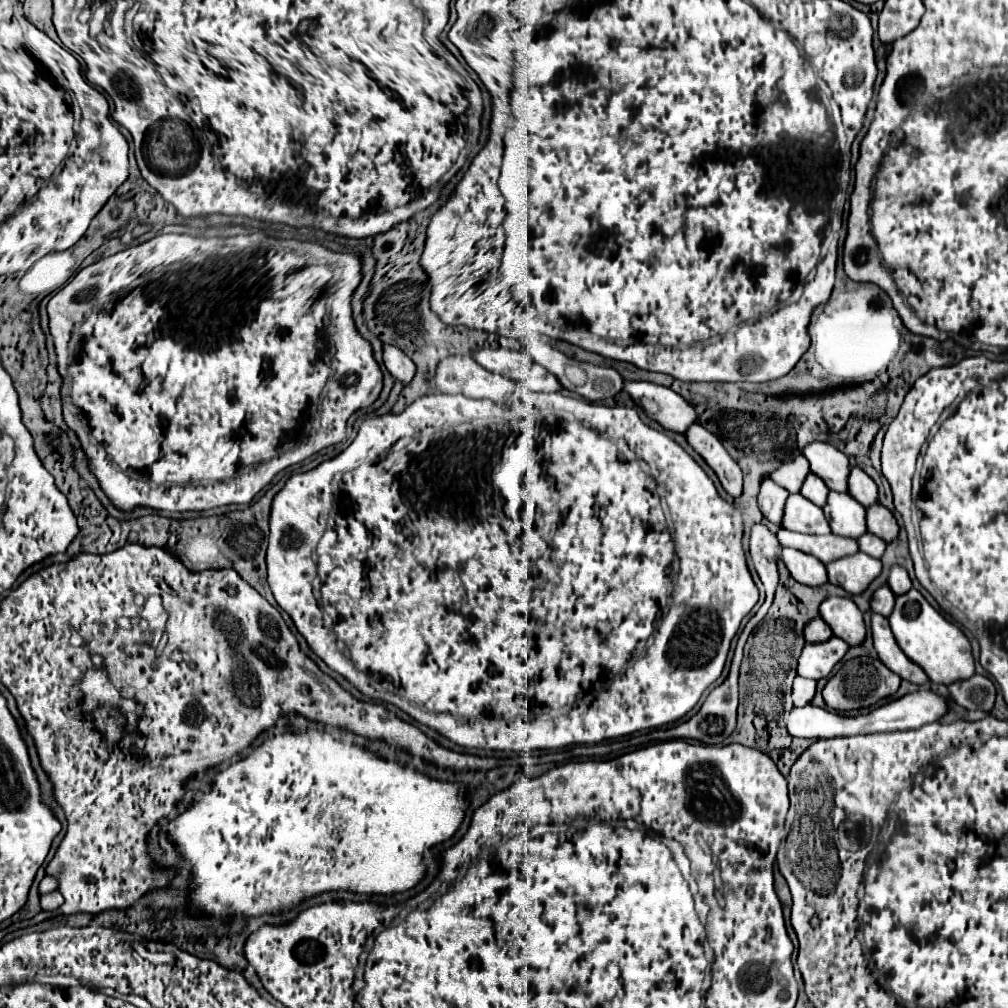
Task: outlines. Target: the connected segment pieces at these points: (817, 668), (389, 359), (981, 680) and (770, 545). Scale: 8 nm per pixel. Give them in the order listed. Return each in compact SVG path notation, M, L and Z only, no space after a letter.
M832 636L822 644L806 644L798 660L798 674L802 678L812 680L826 678L832 672L832 668L844 658L848 648L850 646L836 636Z
M384 346L384 364L388 372L402 384L410 384L416 374L416 366L410 362L410 358L404 352L398 352L398 348Z
M976 674L968 680L954 682L952 686L948 686L948 690L950 690L950 696L954 698L954 702L964 706L966 710L990 712L994 708L996 688L990 682L990 678L986 678L986 676Z
M754 524L750 534L750 556L760 574L766 594L774 594L778 586L778 560L780 560L780 542L766 526Z

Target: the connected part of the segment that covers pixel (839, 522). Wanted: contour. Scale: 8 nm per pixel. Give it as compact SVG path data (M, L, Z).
M830 492L824 506L824 514L830 520L830 528L838 536L850 536L858 540L866 532L866 510L850 494Z

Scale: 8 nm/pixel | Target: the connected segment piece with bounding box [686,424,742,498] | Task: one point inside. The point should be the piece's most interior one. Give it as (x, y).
(705, 443)

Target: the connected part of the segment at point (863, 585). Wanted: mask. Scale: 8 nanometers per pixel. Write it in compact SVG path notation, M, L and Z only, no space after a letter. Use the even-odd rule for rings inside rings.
M858 552L854 556L840 558L830 562L828 566L828 580L836 586L842 586L848 594L862 594L874 578L882 572L882 562L876 558Z

